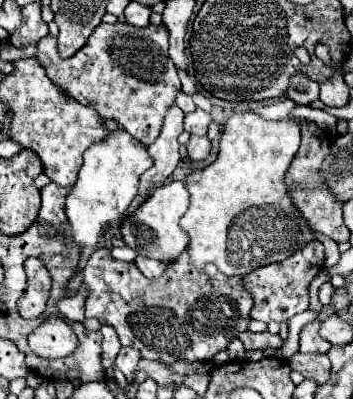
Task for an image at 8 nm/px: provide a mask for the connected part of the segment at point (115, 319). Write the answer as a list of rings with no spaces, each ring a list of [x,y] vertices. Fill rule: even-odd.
[[[98,248],[82,270],[82,276],[88,288],[86,316],[98,318],[100,324],[110,324],[118,332],[122,346],[138,348],[144,352],[144,358],[162,360],[166,364],[174,364],[176,360],[206,362],[216,352],[226,350],[228,344],[238,338],[238,334],[248,330],[250,310],[254,306],[250,292],[246,286],[242,286],[242,276],[224,276],[214,264],[206,264],[206,270],[194,270],[186,250],[168,264],[160,278],[150,280],[136,268],[134,262],[114,260],[108,248]]]

